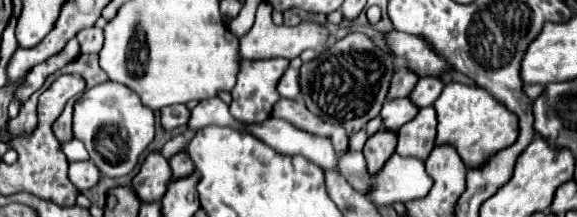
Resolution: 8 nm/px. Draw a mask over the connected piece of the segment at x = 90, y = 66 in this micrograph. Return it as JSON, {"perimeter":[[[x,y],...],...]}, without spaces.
{"perimeter":[[[79,55],[75,61],[67,63],[59,73],[79,73],[85,79],[86,90],[101,81],[107,81],[107,75],[99,67],[97,55]]]}

